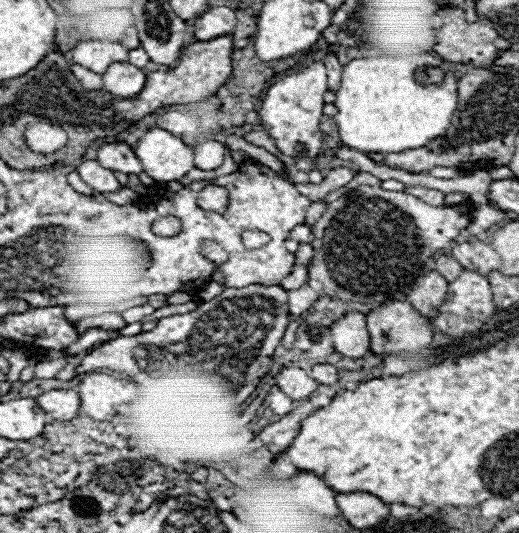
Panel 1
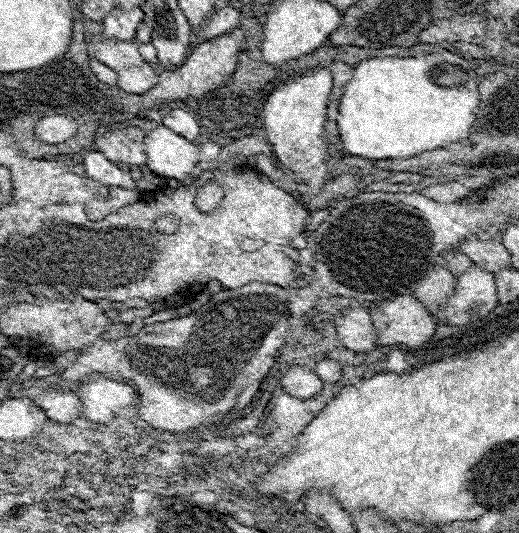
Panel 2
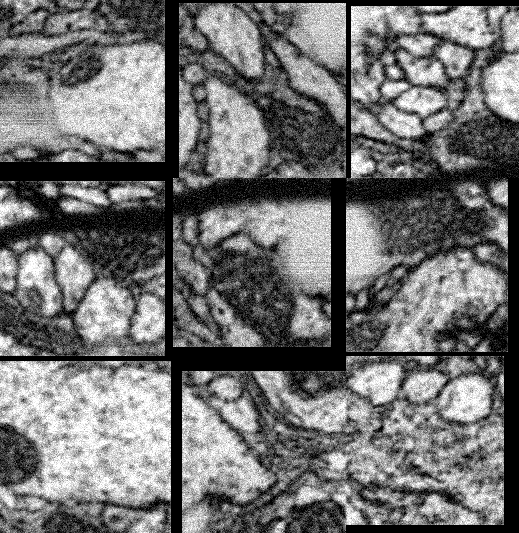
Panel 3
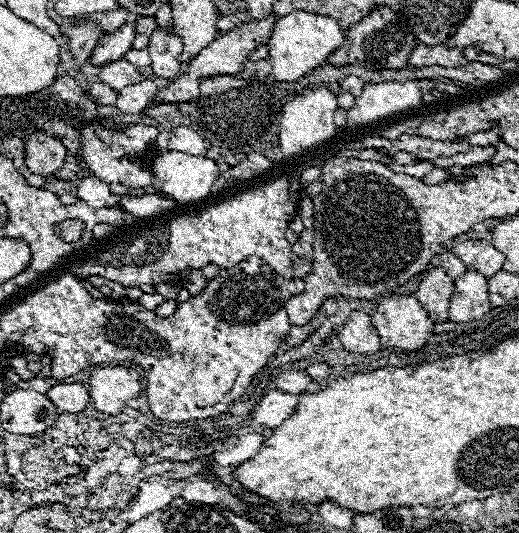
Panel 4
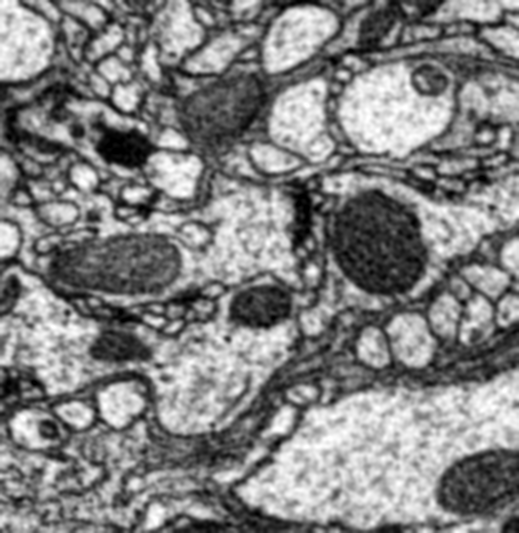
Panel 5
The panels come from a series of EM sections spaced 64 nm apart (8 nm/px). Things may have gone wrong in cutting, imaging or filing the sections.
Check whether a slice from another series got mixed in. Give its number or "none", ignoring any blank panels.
none

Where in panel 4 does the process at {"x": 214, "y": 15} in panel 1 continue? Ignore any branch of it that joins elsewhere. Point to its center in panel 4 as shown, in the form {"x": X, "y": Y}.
{"x": 227, "y": 22}

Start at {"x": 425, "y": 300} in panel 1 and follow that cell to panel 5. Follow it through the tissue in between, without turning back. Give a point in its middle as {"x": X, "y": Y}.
{"x": 444, "y": 312}

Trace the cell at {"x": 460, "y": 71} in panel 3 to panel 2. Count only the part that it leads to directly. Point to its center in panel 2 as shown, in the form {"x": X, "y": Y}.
{"x": 95, "y": 7}

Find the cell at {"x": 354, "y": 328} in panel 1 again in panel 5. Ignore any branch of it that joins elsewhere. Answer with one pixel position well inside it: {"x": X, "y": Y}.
{"x": 371, "y": 349}

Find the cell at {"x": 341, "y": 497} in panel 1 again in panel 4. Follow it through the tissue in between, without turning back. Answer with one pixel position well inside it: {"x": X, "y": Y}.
{"x": 385, "y": 525}

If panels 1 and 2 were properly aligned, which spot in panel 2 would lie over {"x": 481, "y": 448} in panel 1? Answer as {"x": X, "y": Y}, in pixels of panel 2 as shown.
{"x": 475, "y": 459}

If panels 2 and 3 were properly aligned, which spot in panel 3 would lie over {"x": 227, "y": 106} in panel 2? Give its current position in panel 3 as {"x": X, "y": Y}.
{"x": 308, "y": 132}

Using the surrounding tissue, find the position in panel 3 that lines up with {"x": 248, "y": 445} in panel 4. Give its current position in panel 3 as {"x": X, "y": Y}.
{"x": 268, "y": 453}

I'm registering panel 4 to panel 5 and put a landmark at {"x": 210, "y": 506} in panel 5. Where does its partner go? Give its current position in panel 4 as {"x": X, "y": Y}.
{"x": 206, "y": 490}

